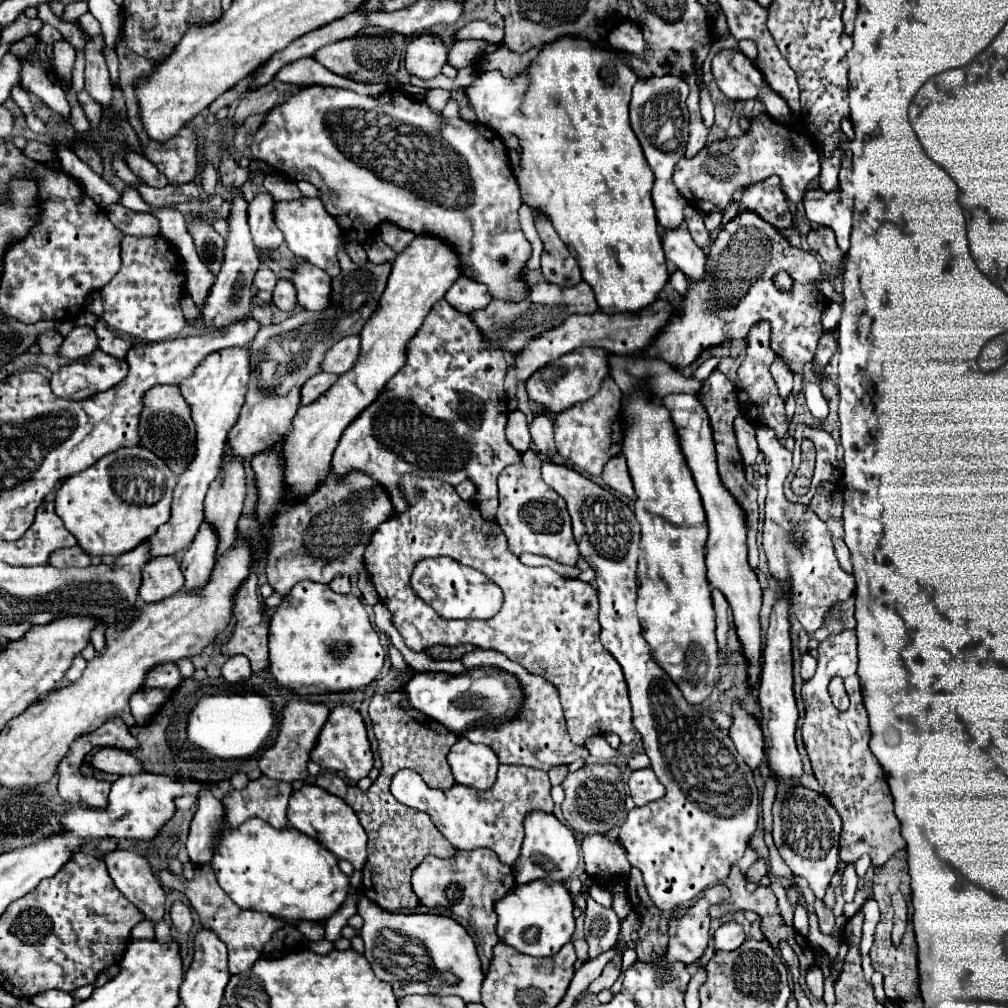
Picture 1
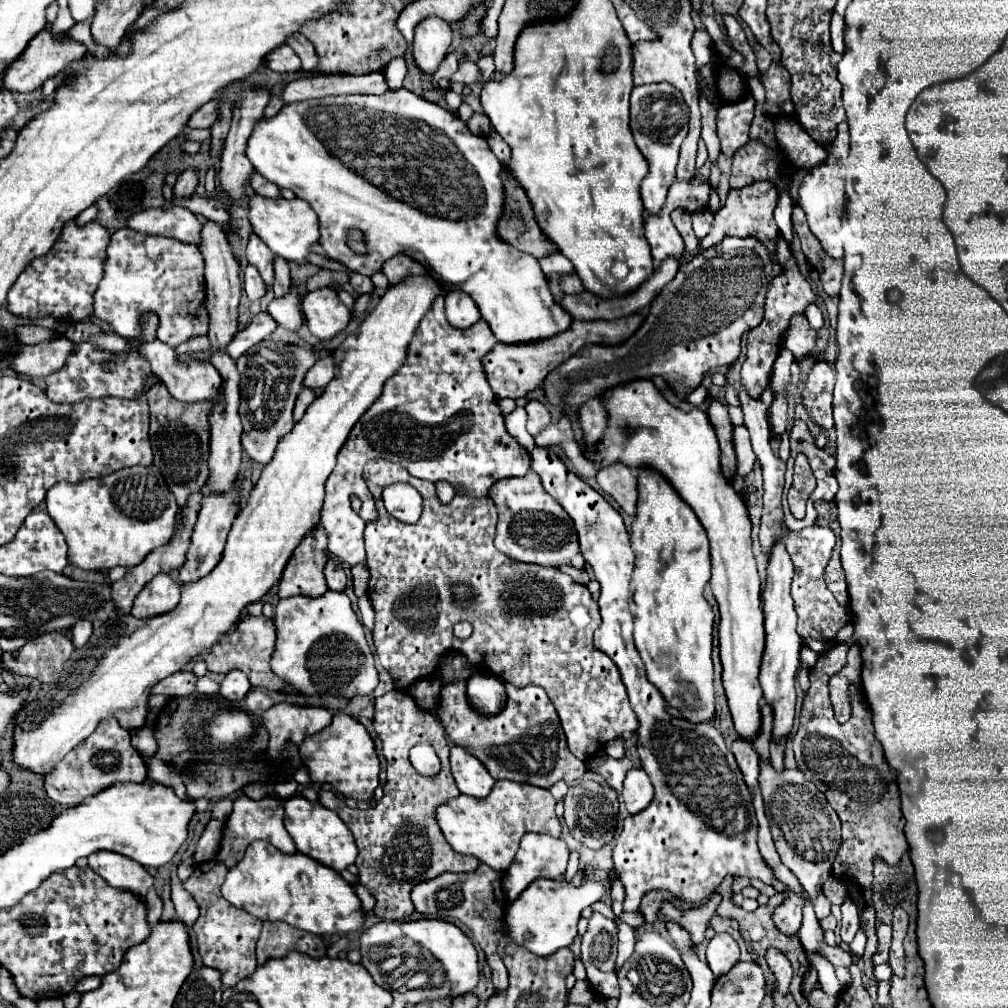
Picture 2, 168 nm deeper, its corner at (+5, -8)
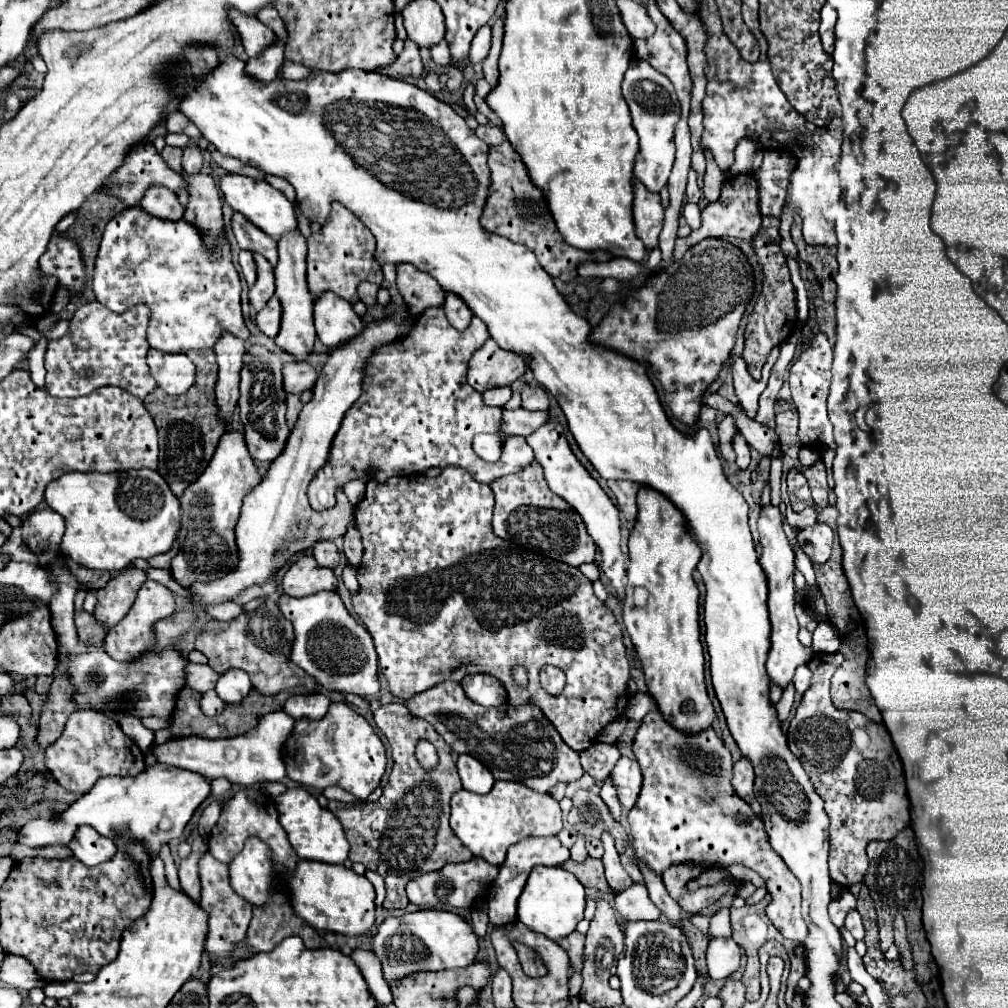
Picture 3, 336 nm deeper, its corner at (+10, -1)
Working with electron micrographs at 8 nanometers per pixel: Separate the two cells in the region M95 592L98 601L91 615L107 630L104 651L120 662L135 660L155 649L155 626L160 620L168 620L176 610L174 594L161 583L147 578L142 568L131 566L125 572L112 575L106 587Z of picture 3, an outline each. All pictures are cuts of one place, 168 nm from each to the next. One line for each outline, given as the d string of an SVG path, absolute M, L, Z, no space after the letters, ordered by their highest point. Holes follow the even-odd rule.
M128 568L111 576L103 589L95 591L96 606L91 614L103 629L110 630L129 613L138 596L139 589L147 581L142 568Z
M147 578L147 581L140 587L138 596L126 617L119 621L114 628L107 630L103 644L106 654L114 660L125 662L135 660L146 654L146 652L151 652L151 649L155 649L157 642L155 626L158 621L168 620L168 617L175 614L176 605L174 600L174 594L164 585Z

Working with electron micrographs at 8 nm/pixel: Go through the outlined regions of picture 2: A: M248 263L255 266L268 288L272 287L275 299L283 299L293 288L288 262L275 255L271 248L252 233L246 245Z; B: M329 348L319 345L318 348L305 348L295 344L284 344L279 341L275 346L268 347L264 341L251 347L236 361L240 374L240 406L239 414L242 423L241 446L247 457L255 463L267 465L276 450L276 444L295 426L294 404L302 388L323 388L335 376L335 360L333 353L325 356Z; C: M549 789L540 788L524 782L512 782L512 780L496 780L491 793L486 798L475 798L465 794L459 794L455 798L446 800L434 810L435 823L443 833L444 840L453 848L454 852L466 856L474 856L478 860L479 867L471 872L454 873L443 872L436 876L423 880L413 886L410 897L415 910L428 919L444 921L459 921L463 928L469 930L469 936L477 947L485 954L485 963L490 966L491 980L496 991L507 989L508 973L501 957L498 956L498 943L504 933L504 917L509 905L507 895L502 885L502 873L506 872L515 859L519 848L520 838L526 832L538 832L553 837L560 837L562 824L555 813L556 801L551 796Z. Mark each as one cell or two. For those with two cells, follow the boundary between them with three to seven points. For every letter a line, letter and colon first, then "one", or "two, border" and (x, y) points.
A: two, border (276, 255), (273, 261), (272, 286)
B: two, border (324, 356), (304, 374), (302, 380), (304, 386)
C: two, border (480, 863), (489, 865), (502, 872)

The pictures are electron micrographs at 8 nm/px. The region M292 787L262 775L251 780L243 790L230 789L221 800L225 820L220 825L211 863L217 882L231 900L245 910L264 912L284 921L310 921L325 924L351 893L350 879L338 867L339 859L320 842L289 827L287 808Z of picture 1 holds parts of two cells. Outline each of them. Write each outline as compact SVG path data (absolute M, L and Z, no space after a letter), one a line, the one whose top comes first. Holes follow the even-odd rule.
M262 775L257 780L249 781L243 790L229 790L227 796L221 800L225 808L225 820L235 829L250 818L261 818L278 830L287 828L289 827L287 808L292 792L293 789L289 784Z
M250 818L238 829L232 828L224 820L220 825L211 863L219 886L240 908L264 912L286 922L310 921L325 924L342 907L348 893L352 891L350 879L338 867L339 859L320 842L292 827L281 830L272 828L261 818Z

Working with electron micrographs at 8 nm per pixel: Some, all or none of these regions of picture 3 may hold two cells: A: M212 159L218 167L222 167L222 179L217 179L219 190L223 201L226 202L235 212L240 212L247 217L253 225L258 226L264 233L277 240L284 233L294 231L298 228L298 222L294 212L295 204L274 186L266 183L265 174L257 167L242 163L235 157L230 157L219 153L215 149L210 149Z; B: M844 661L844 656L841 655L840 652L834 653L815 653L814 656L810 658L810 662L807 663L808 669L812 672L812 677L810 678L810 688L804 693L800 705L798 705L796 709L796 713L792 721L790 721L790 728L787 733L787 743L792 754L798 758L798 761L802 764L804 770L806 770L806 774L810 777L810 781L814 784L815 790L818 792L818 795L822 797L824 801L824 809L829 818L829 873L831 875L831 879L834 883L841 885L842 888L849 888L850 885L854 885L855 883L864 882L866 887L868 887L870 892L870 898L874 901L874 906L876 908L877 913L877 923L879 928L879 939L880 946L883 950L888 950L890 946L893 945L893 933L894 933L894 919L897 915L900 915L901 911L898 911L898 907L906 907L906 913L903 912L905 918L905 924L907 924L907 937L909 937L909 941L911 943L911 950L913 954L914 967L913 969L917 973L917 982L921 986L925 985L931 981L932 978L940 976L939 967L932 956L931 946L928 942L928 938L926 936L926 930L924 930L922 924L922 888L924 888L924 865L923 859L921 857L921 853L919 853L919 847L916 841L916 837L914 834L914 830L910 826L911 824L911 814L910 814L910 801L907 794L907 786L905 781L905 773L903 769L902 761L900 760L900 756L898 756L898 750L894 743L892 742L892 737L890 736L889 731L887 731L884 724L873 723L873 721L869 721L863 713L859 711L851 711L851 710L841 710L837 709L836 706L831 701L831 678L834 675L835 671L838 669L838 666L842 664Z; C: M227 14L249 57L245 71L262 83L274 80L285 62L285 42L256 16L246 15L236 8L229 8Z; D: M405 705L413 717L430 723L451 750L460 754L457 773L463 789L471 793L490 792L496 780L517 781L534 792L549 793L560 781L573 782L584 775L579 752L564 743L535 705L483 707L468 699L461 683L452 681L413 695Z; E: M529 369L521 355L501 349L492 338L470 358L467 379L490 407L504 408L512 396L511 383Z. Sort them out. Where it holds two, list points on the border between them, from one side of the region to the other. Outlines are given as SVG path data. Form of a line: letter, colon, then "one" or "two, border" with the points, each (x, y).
A: two, border (222, 173), (231, 172), (264, 180)
B: two, border (909, 825), (887, 840), (873, 840), (866, 847), (868, 866), (863, 875), (863, 880)
C: two, border (276, 37), (273, 42), (259, 53), (249, 58)
D: two, border (460, 754), (467, 753), (477, 758), (496, 779)
E: two, border (510, 385), (494, 386), (488, 388), (482, 394)

